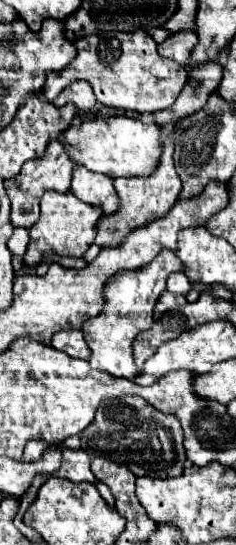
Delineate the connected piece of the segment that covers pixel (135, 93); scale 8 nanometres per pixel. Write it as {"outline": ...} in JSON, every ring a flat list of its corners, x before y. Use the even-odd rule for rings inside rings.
{"outline":[[144,31,134,33,96,33,80,37,76,41,76,59,60,73,50,73,44,85,44,97,52,101,62,89,78,79,92,85,96,99,106,107,128,109,136,113,154,113,174,105,184,83,188,81,188,71,176,61,162,59,158,55,158,43]]}

